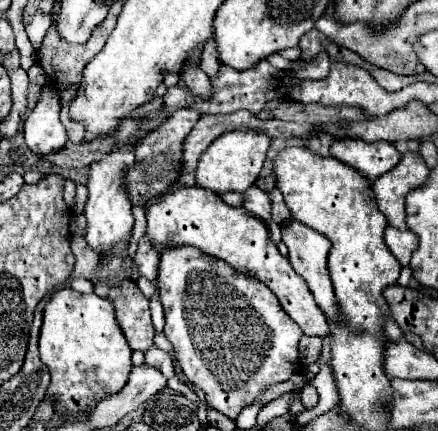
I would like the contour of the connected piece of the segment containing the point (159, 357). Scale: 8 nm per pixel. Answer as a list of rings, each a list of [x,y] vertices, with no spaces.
[[[158,346],[148,348],[148,352],[146,352],[146,362],[148,362],[148,364],[152,364],[154,368],[160,368],[160,372],[162,372],[166,378],[172,378],[172,376],[174,376],[172,358],[168,356],[168,352],[160,350]]]

